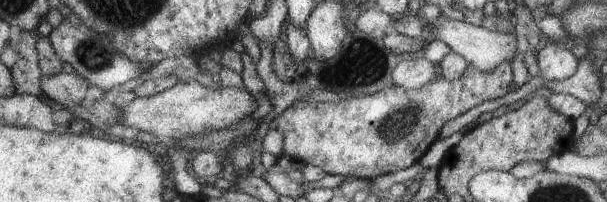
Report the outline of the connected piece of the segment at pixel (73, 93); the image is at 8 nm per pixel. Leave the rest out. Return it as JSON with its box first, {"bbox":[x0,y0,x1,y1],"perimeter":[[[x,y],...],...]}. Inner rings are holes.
{"bbox":[41,72,89,107],"perimeter":[[[60,72],[41,79],[43,92],[55,107],[78,106],[86,97],[89,81],[78,73]]]}

